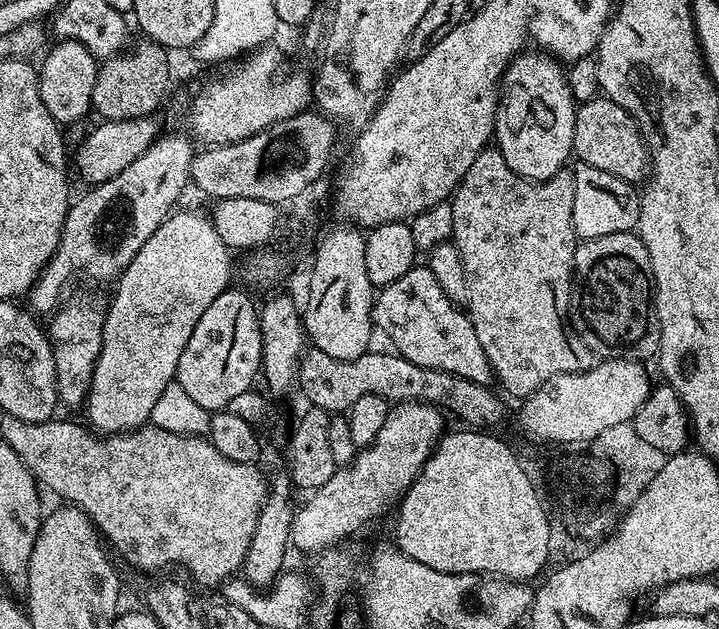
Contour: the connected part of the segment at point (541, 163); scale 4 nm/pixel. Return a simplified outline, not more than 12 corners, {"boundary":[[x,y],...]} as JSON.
{"boundary":[[525,50],[498,85],[506,166],[549,180],[573,155],[561,61]]}

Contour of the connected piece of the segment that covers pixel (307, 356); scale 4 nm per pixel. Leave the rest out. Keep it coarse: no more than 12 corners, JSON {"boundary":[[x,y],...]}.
{"boundary":[[309,347],[298,388],[347,413],[358,398],[435,404],[491,429],[491,387],[369,350],[353,360]]}

